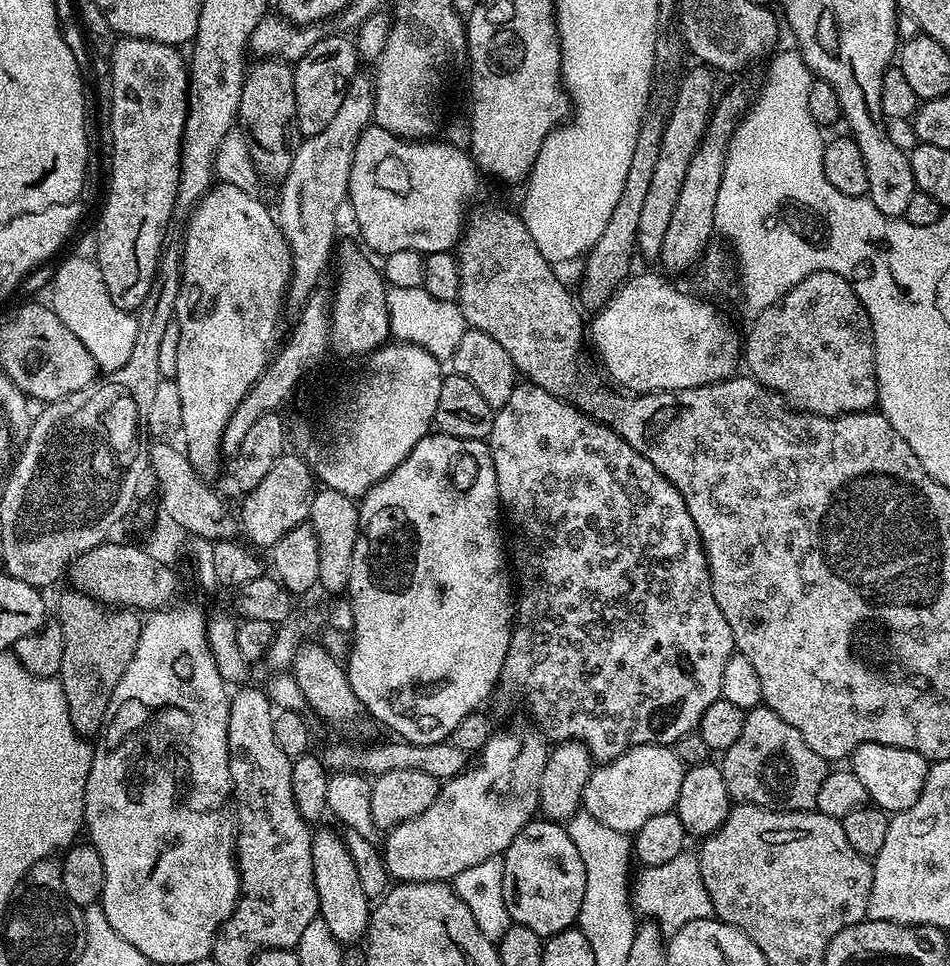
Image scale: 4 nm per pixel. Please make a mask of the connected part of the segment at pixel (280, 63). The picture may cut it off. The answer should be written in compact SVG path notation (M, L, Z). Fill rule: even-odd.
M260 58L256 65L247 69L244 85L242 86L242 98L240 99L239 127L242 129L250 150L250 158L254 162L257 173L273 182L279 182L290 174L290 166L294 162L294 154L298 154L298 146L301 142L298 130L298 106L294 106L294 74L293 65L287 60Z

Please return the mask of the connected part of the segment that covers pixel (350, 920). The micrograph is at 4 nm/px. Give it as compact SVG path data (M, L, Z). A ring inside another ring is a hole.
M317 831L312 837L312 861L319 919L330 926L330 934L334 934L341 946L355 945L355 940L363 941L368 930L370 898L362 890L362 882L358 882L358 872L354 870L354 860L350 858L343 835Z

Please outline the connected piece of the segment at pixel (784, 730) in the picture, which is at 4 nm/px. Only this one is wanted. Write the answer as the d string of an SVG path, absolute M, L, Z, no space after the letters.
M766 706L753 708L745 715L742 734L738 734L734 746L723 752L722 760L729 797L741 804L771 808L773 812L815 809L818 789L830 771L829 761L814 754L802 734Z

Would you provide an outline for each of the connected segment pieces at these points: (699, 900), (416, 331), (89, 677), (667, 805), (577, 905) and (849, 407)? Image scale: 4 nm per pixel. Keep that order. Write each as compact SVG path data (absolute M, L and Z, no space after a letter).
M685 850L662 866L641 867L639 871L630 884L631 905L640 916L644 915L641 917L657 924L661 932L671 934L686 926L686 922L707 920L713 915L710 894L702 886L700 857L695 851Z
M422 286L410 290L389 287L388 313L392 336L399 343L418 346L441 362L451 361L454 350L458 350L458 342L462 339L466 327L459 303L442 302Z
M67 591L60 596L58 623L62 626L64 649L58 678L66 694L74 730L81 738L92 738L103 729L114 686L118 686L122 674L126 674L126 666L130 666L130 658L134 658L134 650L138 650L142 620L135 611L117 610L85 592Z
M639 744L637 748L623 752L610 763L593 767L586 782L583 811L613 830L635 834L654 814L675 809L685 771L686 765L671 747L663 744Z
M533 818L526 827L510 842L503 852L504 873L502 874L502 894L506 898L506 910L513 924L534 930L541 938L547 938L573 927L579 918L583 895L586 894L586 869L581 855L571 841L567 827L555 820Z
M815 272L810 274L802 282L797 284L785 294L774 306L762 310L751 321L748 328L748 341L742 344L742 360L748 363L747 371L753 380L757 380L762 386L766 386L771 392L779 394L783 400L787 400L791 407L798 412L811 412L813 416L844 416L847 412L866 412L877 407L876 395L876 367L874 366L874 354L872 353L872 323L862 306L862 302L854 294L852 283L833 272Z

